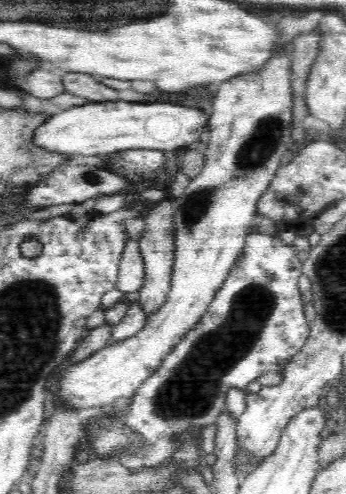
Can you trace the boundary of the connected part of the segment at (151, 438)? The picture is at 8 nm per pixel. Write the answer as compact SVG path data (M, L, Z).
M254 228L246 236L243 250L237 262L229 271L223 286L215 294L207 313L197 322L193 330L174 346L162 364L130 397L127 406L126 426L134 428L146 438L148 448L137 456L122 458L120 463L132 471L155 467L161 461L169 460L175 450L183 444L199 444L200 431L216 424L226 408L226 394L229 389L246 389L249 382L265 373L283 374L291 358L303 348L311 334L305 316L305 303L301 301L298 278L302 264L294 245L287 245L279 236L258 233Z

